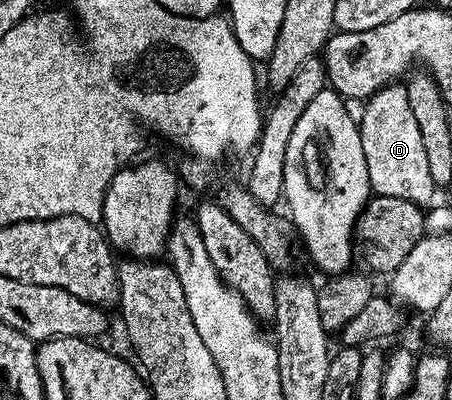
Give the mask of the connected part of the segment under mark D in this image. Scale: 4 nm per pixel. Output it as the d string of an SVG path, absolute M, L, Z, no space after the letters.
M387 85L365 100L366 108L358 123L360 141L364 145L364 161L368 165L368 181L374 195L384 197L404 197L426 205L436 194L432 173L428 173L428 160L424 154L424 144L416 116L408 105L405 86Z

